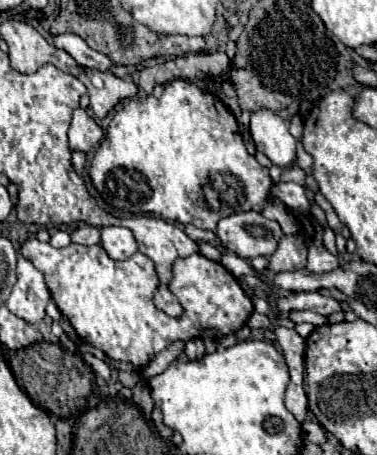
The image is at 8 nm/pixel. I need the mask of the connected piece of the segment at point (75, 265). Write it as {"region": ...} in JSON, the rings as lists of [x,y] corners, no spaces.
{"region":[[[33,238],[21,246],[21,254],[43,272],[57,308],[67,316],[83,342],[103,350],[111,360],[131,362],[137,368],[147,366],[173,342],[187,342],[191,338],[221,340],[237,332],[253,312],[253,302],[241,290],[235,276],[219,262],[201,254],[173,262],[173,278],[167,286],[183,306],[179,318],[171,318],[155,308],[153,294],[161,282],[153,260],[141,252],[127,260],[111,260],[101,246],[71,242],[67,248],[53,248]]]}

